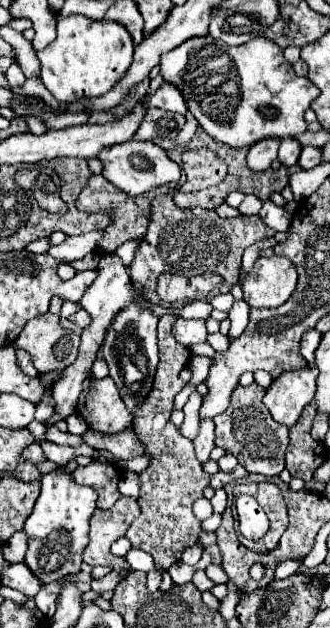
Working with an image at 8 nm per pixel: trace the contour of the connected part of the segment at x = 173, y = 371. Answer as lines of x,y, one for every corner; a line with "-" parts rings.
164,315
158,323
158,351
160,363
154,377
154,387
150,397
144,399
142,407
134,413
132,431
142,439
146,447
144,455
150,455
150,465
140,473
140,517
126,531
126,539
134,549
142,549
154,557
158,571
168,571
170,565
180,561
184,549
194,547
200,537
200,521
192,513
192,503
202,497
202,489
208,485
210,475
202,471
200,461
194,455
194,445
190,439
182,437
178,427
170,423
170,413
174,409
174,397
184,387
180,371
190,361
190,349
176,343
170,329
176,315

